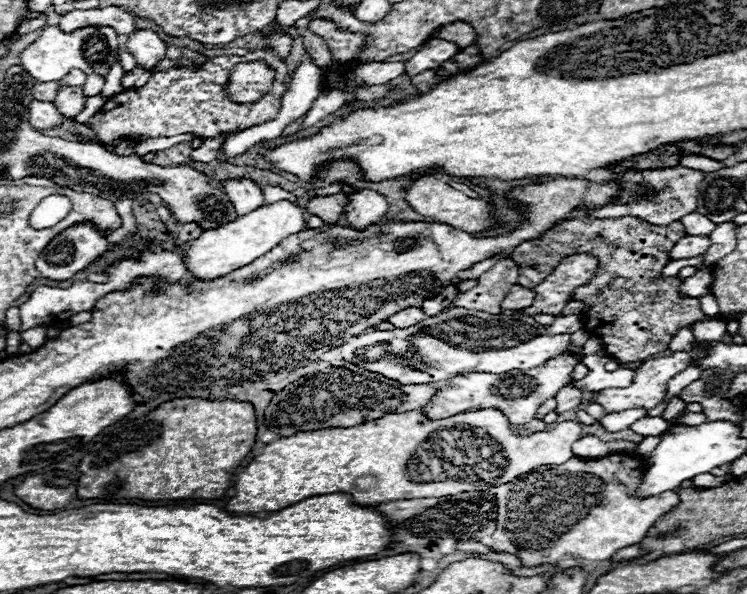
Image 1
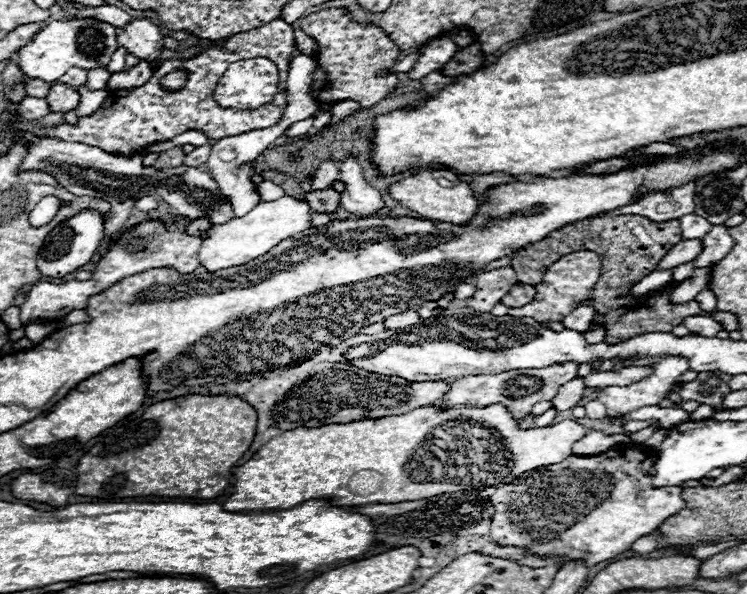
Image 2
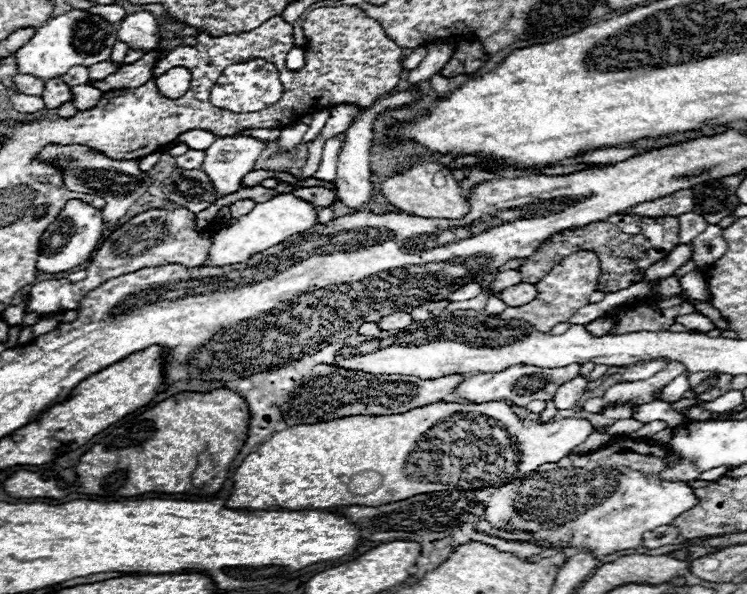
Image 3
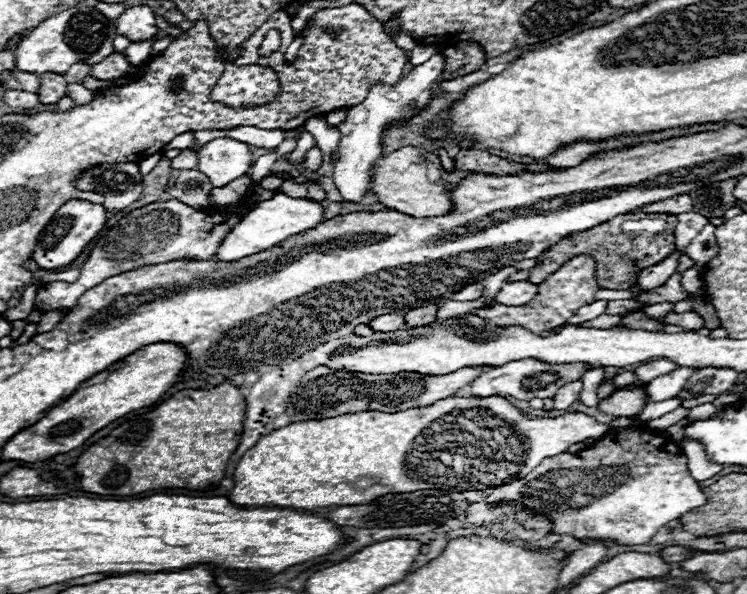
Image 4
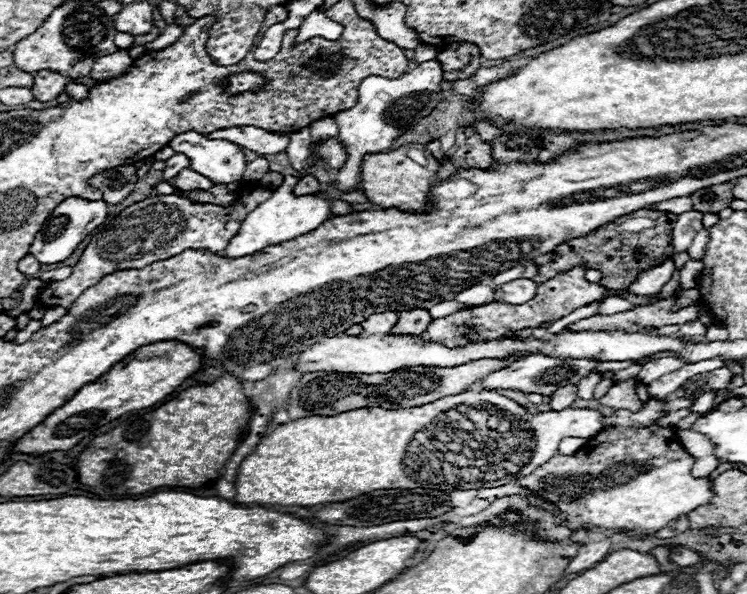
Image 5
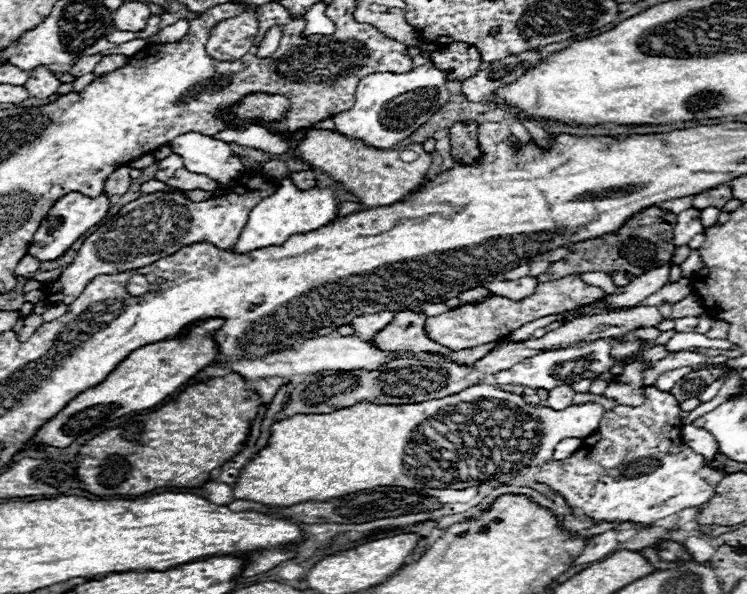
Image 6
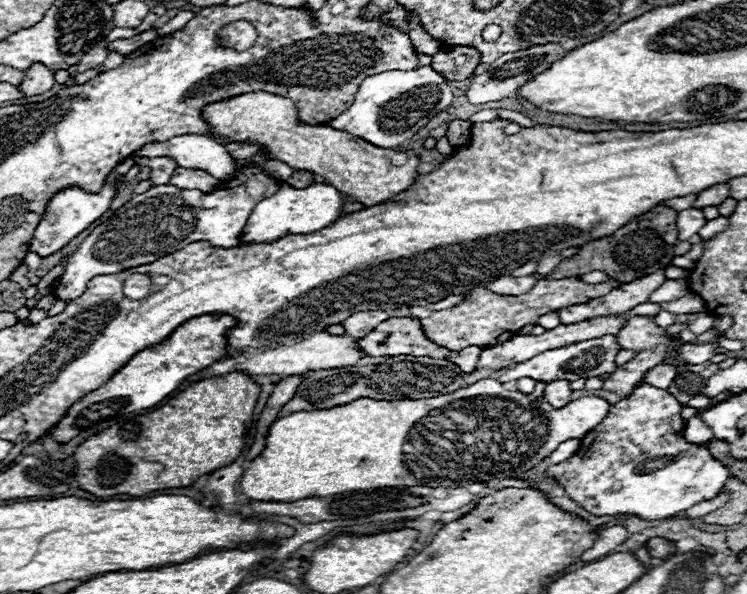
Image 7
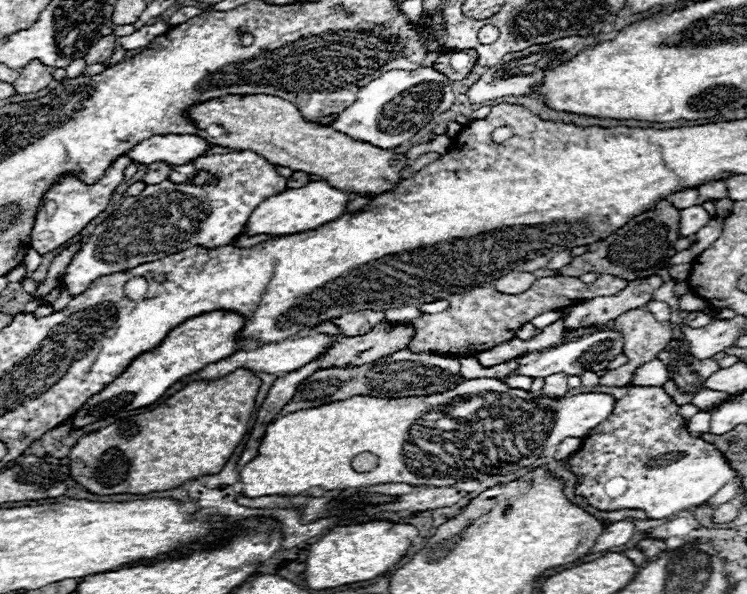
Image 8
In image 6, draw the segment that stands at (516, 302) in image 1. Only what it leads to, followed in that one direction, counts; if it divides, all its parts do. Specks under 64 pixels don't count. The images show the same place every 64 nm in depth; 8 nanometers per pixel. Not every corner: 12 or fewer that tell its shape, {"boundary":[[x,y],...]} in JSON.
{"boundary":[[534,276],[490,282],[488,290],[498,296],[522,300],[534,292]]}

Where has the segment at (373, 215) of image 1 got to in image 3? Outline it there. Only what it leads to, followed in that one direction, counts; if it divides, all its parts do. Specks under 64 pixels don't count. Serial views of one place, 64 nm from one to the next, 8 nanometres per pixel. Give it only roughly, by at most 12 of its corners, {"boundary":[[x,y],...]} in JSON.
{"boundary":[[420,90],[390,92],[344,132],[338,152],[336,192],[350,208],[372,196],[372,124],[408,106]]}

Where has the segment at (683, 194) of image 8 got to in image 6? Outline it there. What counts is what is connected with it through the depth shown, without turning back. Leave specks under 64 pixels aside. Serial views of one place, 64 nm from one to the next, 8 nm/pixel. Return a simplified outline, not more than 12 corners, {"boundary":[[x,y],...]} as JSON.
{"boundary":[[694,196],[674,198],[660,202],[658,206],[680,214],[692,208]]}

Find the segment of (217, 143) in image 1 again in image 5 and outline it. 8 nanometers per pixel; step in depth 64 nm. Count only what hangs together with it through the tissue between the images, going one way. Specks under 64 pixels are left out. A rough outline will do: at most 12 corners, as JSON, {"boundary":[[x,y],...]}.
{"boundary":[[174,154],[166,160],[162,180],[174,178],[188,168],[184,154]]}

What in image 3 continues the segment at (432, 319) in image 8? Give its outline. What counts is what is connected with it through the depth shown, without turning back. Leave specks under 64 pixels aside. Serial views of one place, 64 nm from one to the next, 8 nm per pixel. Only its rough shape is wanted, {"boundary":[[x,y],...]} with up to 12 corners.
{"boundary":[[576,252],[538,284],[538,296],[494,318],[540,332],[590,304],[600,262]]}

